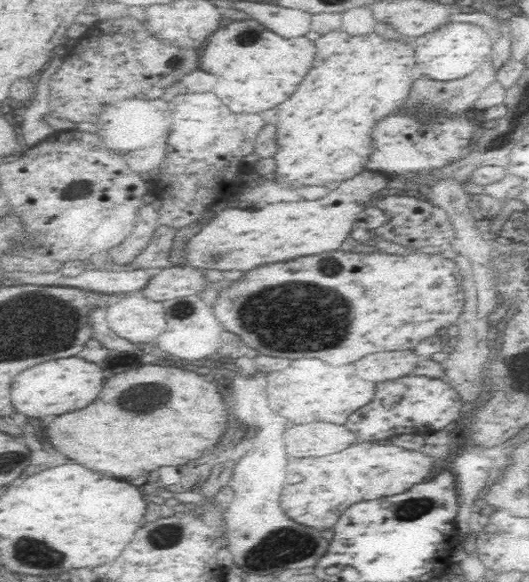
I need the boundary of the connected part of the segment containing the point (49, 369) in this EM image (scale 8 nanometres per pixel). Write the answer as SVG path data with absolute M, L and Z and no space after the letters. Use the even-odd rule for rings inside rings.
M60 356L60 360L36 364L24 372L20 372L12 381L12 404L18 412L34 418L44 416L60 416L70 410L78 410L88 406L98 398L104 384L102 364L90 364L76 356Z

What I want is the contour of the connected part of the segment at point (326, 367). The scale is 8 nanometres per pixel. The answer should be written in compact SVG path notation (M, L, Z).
M292 360L286 370L278 370L267 376L270 398L278 404L278 408L282 406L282 416L296 424L310 422L346 424L348 416L362 408L364 404L372 402L376 392L376 386L372 382L366 382L366 388L362 388L356 378L344 380L334 366L322 360Z

